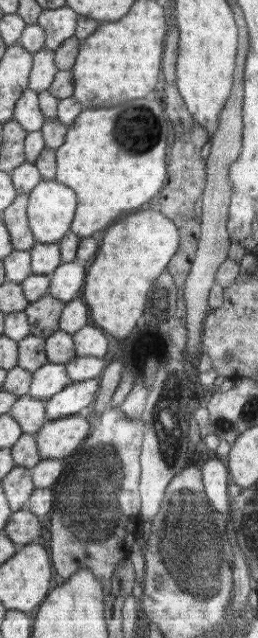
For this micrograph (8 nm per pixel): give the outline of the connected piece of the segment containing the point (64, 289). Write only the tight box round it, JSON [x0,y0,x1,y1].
[51,261,88,302]

